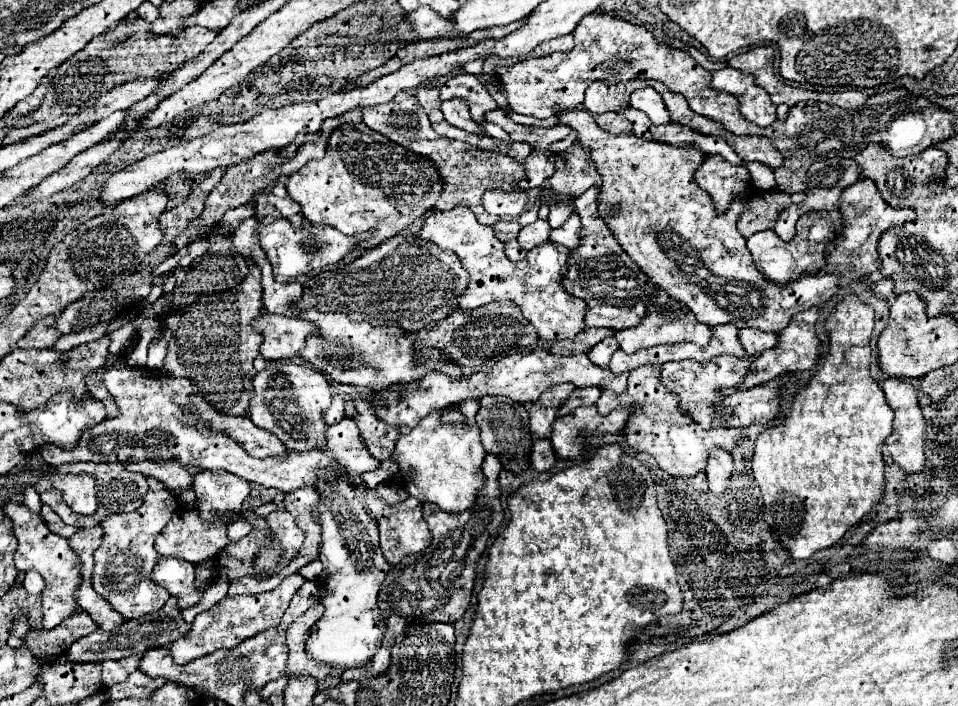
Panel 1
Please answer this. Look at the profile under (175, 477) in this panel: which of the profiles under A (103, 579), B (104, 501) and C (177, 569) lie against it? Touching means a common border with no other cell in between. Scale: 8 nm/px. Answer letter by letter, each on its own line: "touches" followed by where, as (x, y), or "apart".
A: touches (170, 491)
B: touches (134, 471)
C: apart

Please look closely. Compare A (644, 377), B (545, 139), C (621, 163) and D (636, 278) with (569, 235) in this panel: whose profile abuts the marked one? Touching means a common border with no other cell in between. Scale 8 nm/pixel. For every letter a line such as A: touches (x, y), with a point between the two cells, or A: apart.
A: apart
B: apart
C: apart
D: touches (579, 229)

